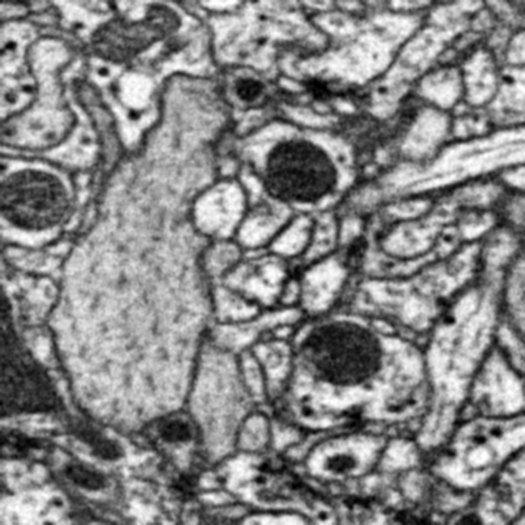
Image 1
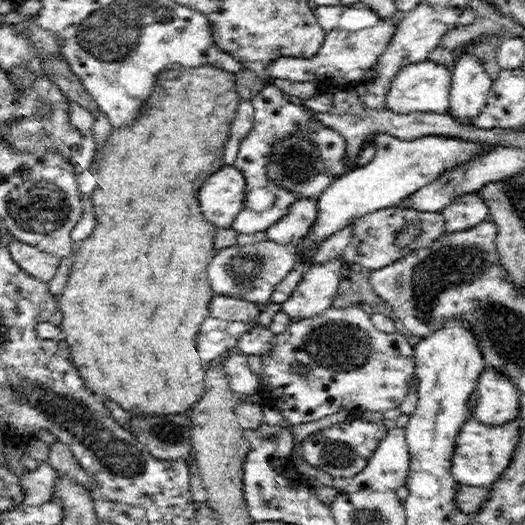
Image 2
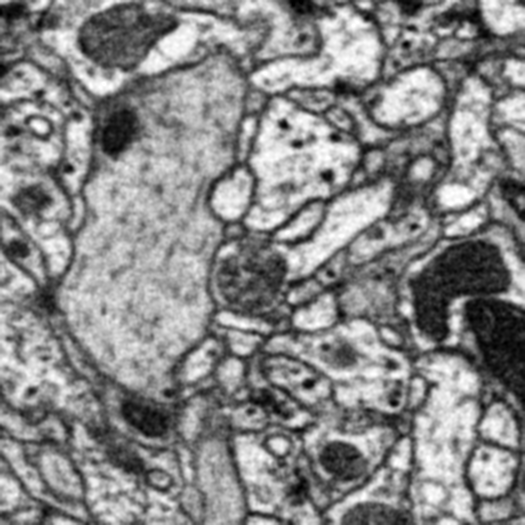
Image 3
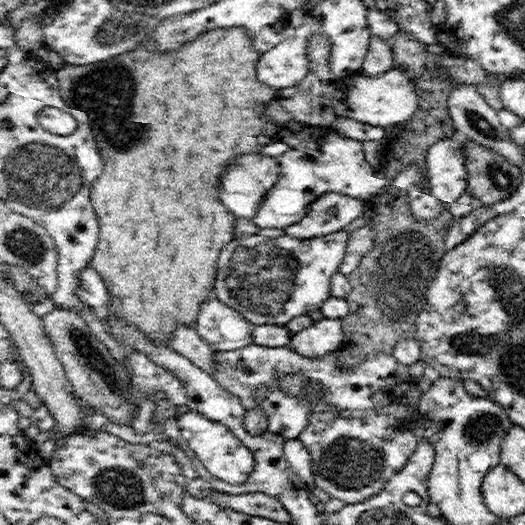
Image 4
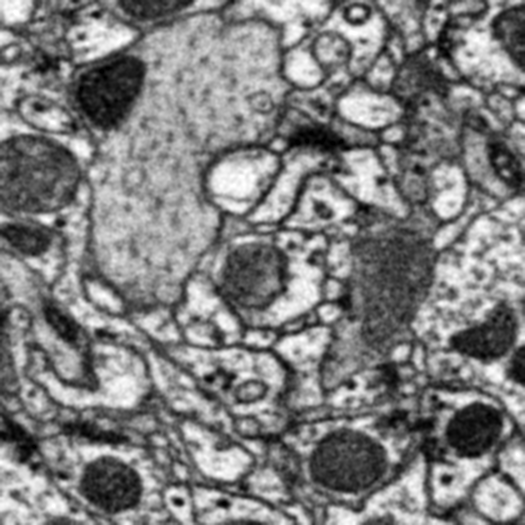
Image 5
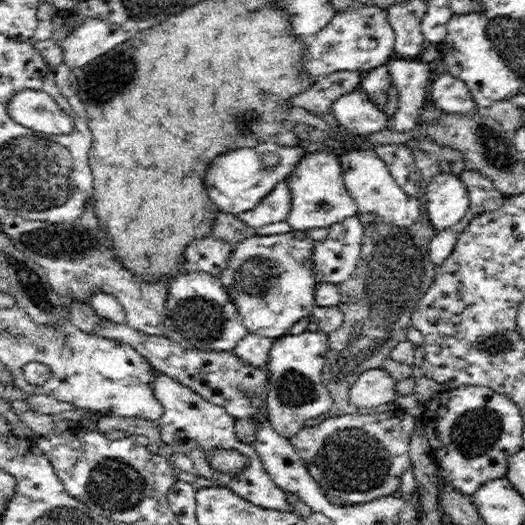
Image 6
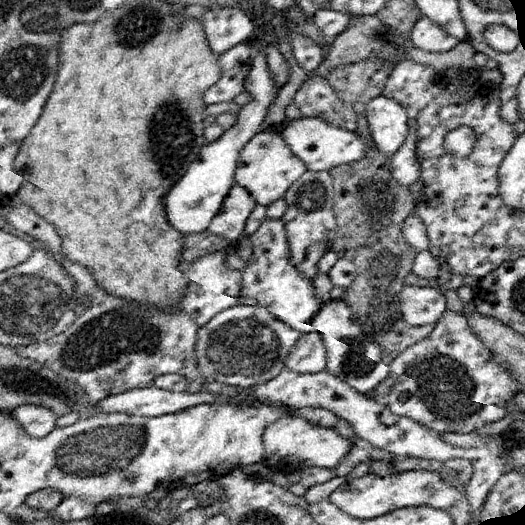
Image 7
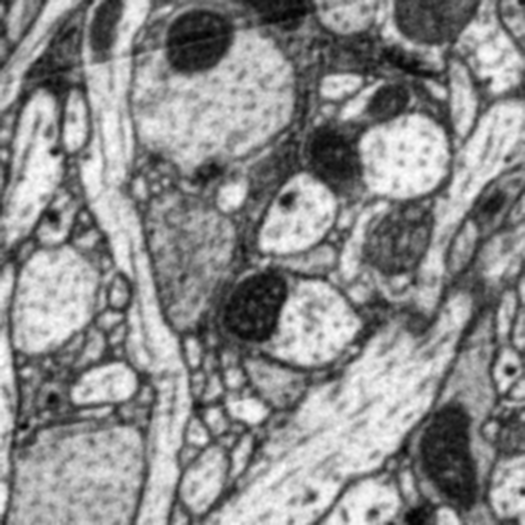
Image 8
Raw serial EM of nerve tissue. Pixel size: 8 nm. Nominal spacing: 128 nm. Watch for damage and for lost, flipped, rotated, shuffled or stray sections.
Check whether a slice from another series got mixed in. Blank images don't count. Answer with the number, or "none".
8

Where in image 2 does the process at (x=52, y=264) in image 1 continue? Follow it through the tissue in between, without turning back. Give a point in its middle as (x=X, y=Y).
(x=43, y=266)

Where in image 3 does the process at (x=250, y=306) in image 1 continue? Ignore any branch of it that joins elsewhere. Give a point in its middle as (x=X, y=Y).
(x=228, y=318)

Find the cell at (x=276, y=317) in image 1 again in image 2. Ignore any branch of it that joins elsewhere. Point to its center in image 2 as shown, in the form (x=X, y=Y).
(x=216, y=336)

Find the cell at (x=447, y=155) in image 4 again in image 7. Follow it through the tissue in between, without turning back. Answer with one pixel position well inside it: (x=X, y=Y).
(x=388, y=120)

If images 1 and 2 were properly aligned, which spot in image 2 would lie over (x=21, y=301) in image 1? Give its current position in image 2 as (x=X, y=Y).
(x=26, y=308)

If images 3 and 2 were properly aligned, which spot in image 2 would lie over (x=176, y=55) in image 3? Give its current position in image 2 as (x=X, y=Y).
(x=171, y=48)

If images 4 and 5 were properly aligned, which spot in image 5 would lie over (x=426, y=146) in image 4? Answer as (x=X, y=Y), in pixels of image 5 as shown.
(x=435, y=149)

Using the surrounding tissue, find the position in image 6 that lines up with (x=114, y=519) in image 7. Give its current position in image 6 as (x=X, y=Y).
(x=1, y=403)

